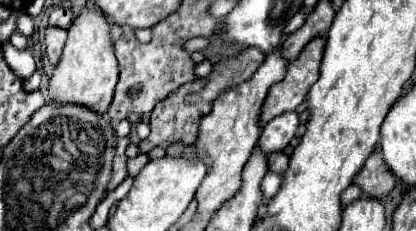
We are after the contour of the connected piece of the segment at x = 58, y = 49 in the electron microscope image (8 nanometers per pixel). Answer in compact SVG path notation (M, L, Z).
M49 26L45 32L45 44L47 44L47 56L53 64L59 62L63 46L65 46L65 34L67 30L57 28L57 26Z

